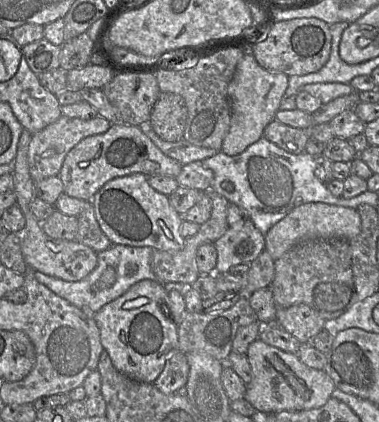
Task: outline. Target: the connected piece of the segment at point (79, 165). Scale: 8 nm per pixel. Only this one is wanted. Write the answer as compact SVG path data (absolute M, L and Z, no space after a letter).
M113 123L106 132L88 136L77 143L67 153L58 176L65 194L91 202L94 194L113 178L133 173L176 178L182 166L177 160L163 154L138 126Z

